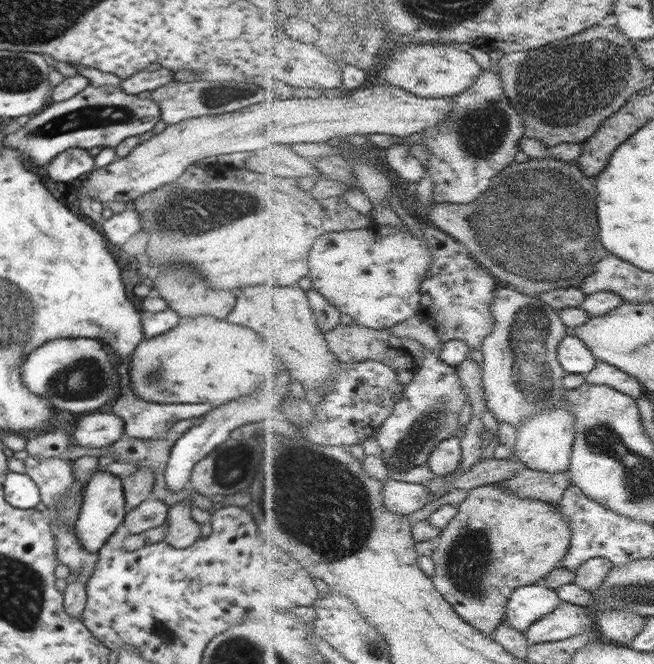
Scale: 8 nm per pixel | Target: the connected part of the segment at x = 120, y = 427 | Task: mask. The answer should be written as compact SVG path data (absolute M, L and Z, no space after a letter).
M96 411L78 417L73 436L79 446L103 448L114 444L124 432L124 421L119 416Z

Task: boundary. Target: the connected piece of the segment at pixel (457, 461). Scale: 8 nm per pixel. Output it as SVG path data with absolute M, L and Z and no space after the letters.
M457 436L447 438L431 454L428 465L437 477L448 477L460 470L464 460L463 439Z

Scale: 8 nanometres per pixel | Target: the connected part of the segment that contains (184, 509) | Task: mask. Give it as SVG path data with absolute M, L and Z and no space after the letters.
M184 499L168 509L165 541L174 548L190 547L200 538L200 525L191 517L190 503Z

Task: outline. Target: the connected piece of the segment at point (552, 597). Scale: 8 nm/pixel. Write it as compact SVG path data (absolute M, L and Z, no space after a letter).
M544 583L520 587L516 589L515 593L512 595L504 623L513 624L514 628L519 628L522 632L527 634L532 625L538 623L545 616L554 613L563 601L558 589L553 589Z

